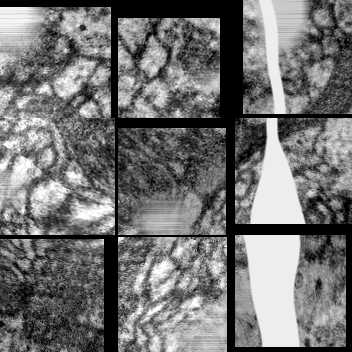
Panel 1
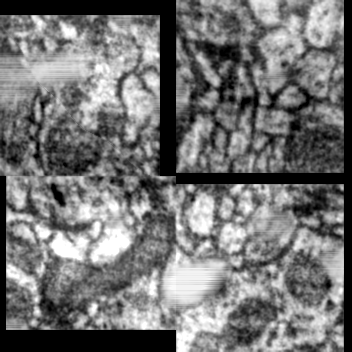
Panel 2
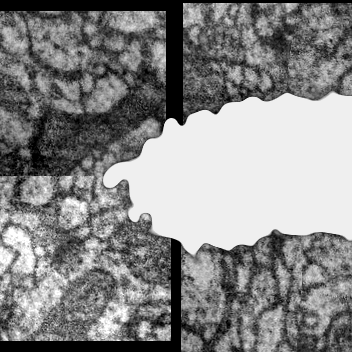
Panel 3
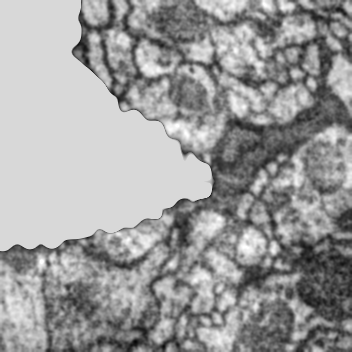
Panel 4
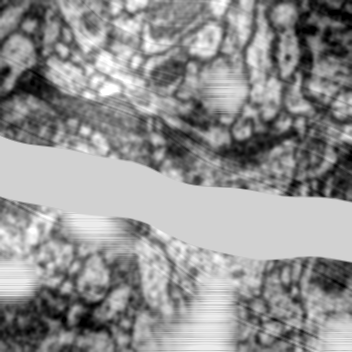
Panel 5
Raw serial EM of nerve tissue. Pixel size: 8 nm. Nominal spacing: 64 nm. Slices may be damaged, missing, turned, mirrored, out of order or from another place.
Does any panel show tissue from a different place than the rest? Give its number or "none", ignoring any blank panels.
none

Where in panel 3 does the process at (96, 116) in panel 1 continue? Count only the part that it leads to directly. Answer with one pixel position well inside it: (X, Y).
(313, 275)

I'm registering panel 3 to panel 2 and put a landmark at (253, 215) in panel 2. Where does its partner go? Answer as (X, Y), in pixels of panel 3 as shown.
(96, 187)

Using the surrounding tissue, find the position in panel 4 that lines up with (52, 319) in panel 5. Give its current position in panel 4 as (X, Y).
(290, 277)

